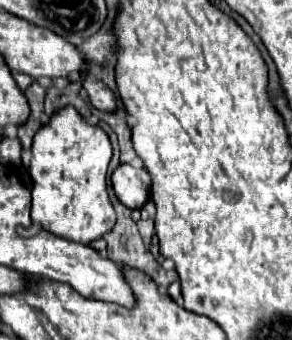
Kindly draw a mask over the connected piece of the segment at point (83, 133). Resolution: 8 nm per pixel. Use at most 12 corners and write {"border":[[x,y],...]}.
{"border":[[73,107],[33,139],[33,229],[109,233],[109,137]]}

